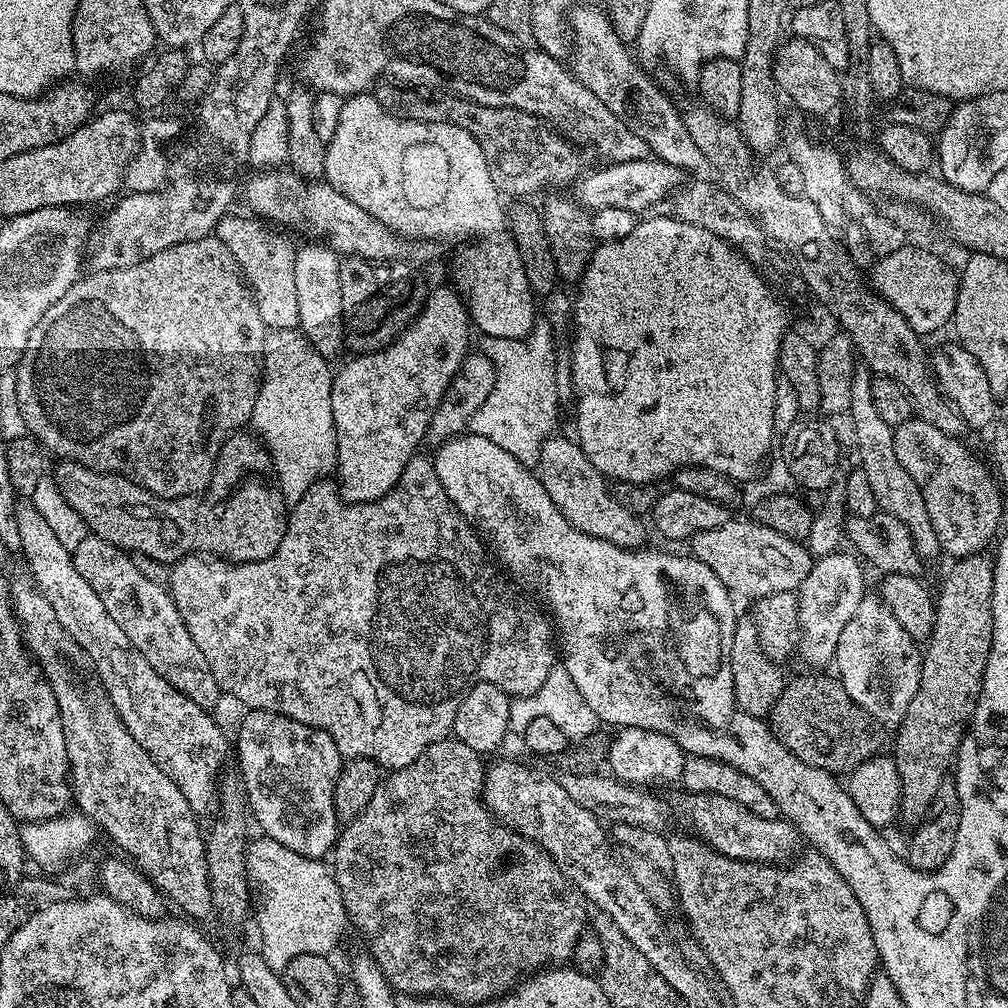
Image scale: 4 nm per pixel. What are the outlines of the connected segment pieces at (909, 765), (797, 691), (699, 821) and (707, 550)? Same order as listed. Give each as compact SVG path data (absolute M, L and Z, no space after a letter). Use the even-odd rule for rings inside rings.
M988 554L962 556L944 576L940 584L940 593L935 593L936 617L932 636L926 641L921 662L921 681L917 693L906 710L903 723L896 733L896 761L898 778L901 782L898 816L909 826L915 826L923 820L928 812L938 786L946 778L944 772L953 767L956 751L964 738L965 731L976 713L976 701L980 699L986 662L992 645L992 595L994 594L993 557Z
M835 675L830 676L804 676L785 687L778 702L772 707L770 724L776 736L784 743L786 750L794 754L802 762L806 762L815 768L821 768L833 774L849 774L856 767L877 755L876 747L880 744L880 736L876 733L878 724L868 716L862 706L858 706L851 700L850 695L840 684Z
M685 791L682 796L676 804L681 818L704 839L701 841L707 847L716 849L723 856L747 864L784 866L797 855L796 847L802 844L802 837L790 821L783 818L760 818L746 806L716 793Z
M752 518L728 519L717 529L708 529L692 537L690 545L691 555L710 566L733 597L745 596L749 602L775 592L796 592L814 563L812 553L801 541L786 538L778 534L778 530L770 530L770 526L758 524Z

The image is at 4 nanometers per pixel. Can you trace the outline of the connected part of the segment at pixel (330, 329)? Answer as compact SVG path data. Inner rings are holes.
M304 242L294 252L294 285L298 298L299 331L304 333L314 350L325 358L333 358L346 348L342 286L340 285L341 257L319 242Z

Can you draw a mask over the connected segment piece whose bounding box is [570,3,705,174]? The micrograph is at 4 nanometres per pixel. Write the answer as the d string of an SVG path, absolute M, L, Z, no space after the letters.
M581 3L572 9L570 13L570 32L574 37L574 47L570 52L570 71L594 98L598 98L617 118L624 123L642 142L646 142L649 153L655 159L662 162L670 162L670 166L678 166L686 174L692 174L699 168L705 167L704 155L698 146L694 146L694 138L690 138L684 130L684 117L681 109L676 109L676 104L636 65L637 57L630 51L629 45L618 38L611 20L608 19L608 13L603 7L595 8L592 4Z

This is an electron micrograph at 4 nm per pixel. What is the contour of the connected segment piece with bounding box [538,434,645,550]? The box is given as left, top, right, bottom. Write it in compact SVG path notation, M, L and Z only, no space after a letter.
M553 434L548 437L548 441L542 446L542 450L540 451L540 462L538 465L538 475L540 481L542 482L542 486L546 490L546 494L550 494L550 502L554 502L554 506L558 509L567 520L569 520L572 524L572 527L577 528L580 532L585 532L586 534L590 534L594 538L602 538L603 540L610 541L614 546L618 546L619 548L635 548L637 550L643 549L645 547L644 544L644 523L645 521L641 519L641 517L635 516L634 514L630 514L630 510L626 510L625 507L620 506L618 502L615 501L612 493L610 491L609 481L600 473L596 467L594 466L594 462L590 462L590 458L586 458L586 454L580 448L579 443L575 439L569 438L567 440L566 437L560 436L561 434Z

